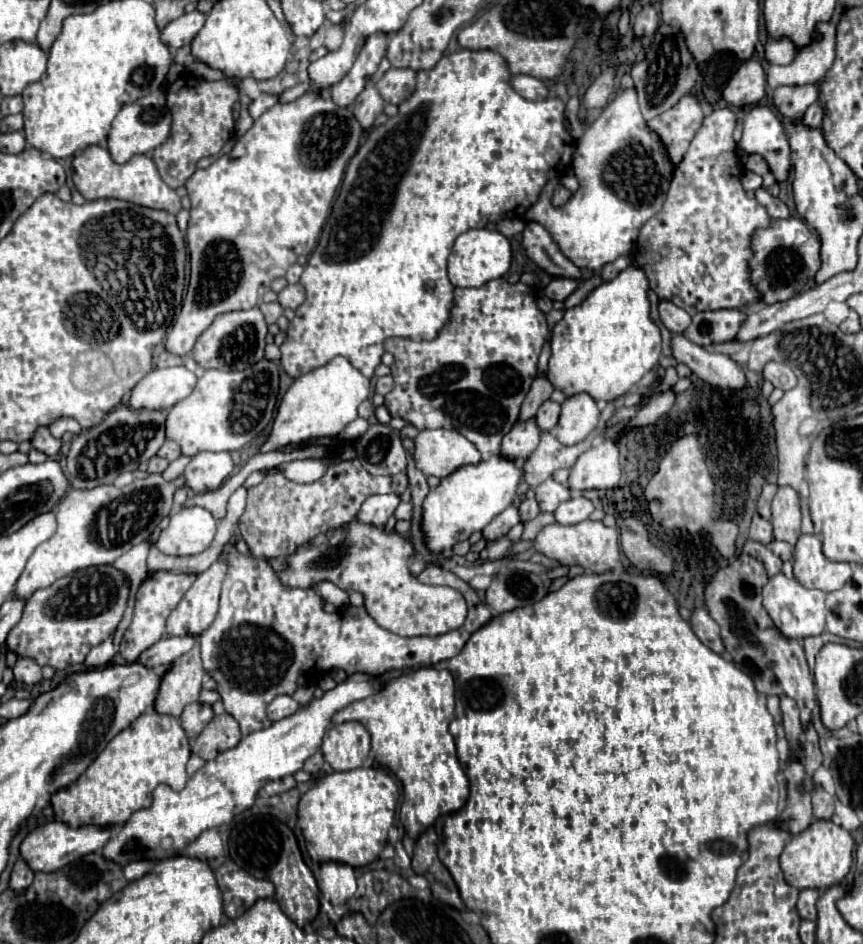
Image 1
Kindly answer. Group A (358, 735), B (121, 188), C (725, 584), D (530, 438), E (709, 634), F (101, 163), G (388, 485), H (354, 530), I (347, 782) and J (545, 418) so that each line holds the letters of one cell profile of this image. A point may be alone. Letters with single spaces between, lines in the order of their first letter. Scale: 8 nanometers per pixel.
A
B F
C
D
E
G
H
I
J

